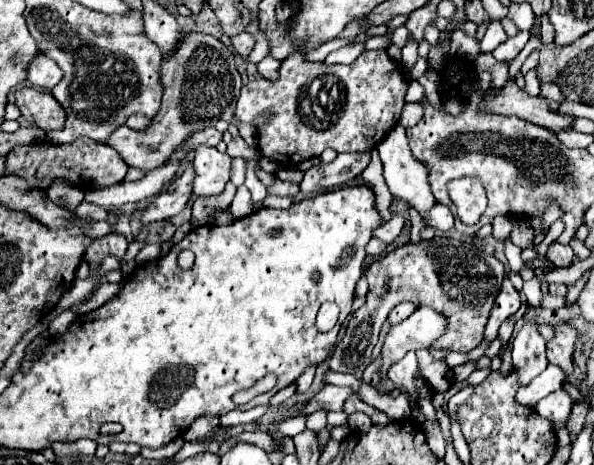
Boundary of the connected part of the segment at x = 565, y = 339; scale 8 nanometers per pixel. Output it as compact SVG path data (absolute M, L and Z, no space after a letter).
M561 322L555 326L555 336L547 342L547 360L549 364L561 366L561 370L565 372L563 384L567 384L573 374L575 340L577 340L577 330L569 322Z

